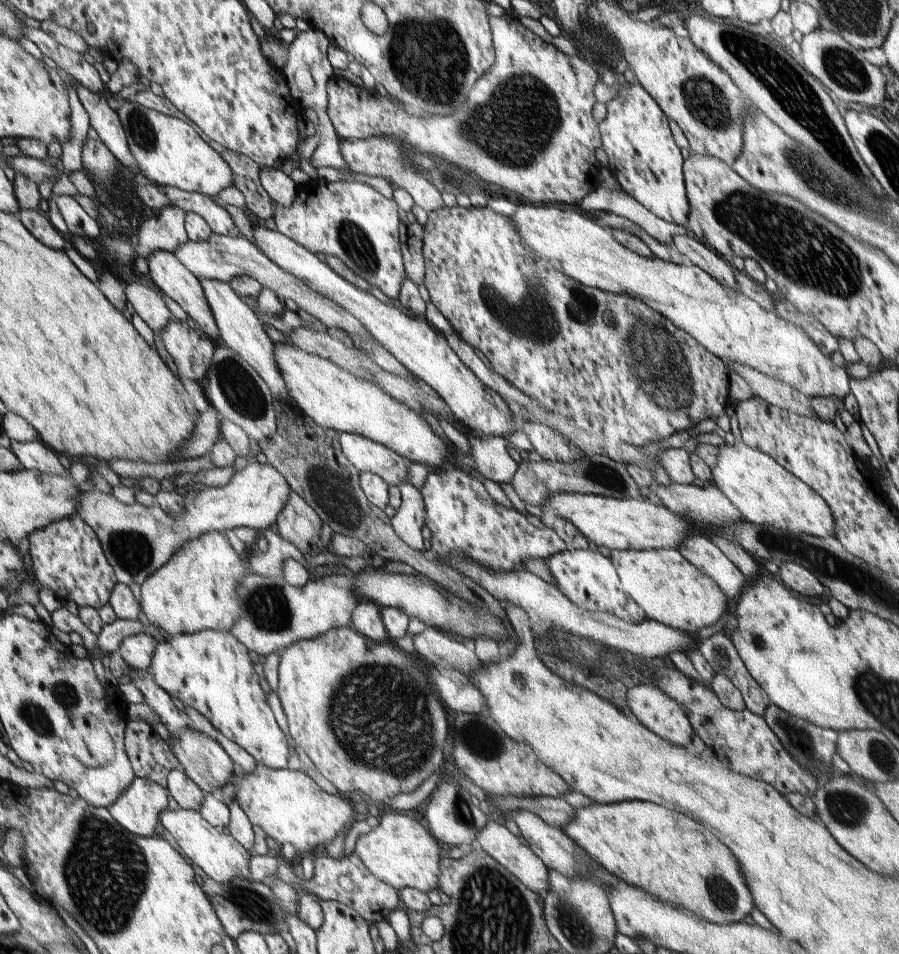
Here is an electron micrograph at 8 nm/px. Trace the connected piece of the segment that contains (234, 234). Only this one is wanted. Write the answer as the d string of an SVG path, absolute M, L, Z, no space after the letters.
M161 188L167 198L175 204L175 208L181 208L183 212L193 212L199 214L207 226L211 228L213 234L217 236L229 236L229 238L239 238L243 236L239 228L233 224L231 216L225 212L223 206L219 206L213 196L205 194L193 194L193 192L183 192L179 188Z

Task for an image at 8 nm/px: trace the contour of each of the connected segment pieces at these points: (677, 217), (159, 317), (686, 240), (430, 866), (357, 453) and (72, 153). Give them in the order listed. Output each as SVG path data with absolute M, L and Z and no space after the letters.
M633 82L621 86L617 96L607 102L607 114L599 122L601 148L607 156L607 170L619 182L623 194L633 196L645 210L669 224L687 226L689 200L683 178L683 158L671 138L667 116L657 102Z
M123 282L123 292L125 292L125 300L133 306L135 314L139 318L145 320L145 324L155 332L155 350L159 354L159 360L163 360L163 364L167 366L167 370L177 376L177 368L175 368L175 360L171 358L171 354L163 348L161 336L159 332L167 326L167 322L171 320L173 314L167 312L161 294L157 290L151 290L143 284L135 284L135 282Z
M691 234L685 236L673 236L673 246L681 252L687 264L699 266L703 272L713 276L717 282L721 282L727 288L735 288L735 280L731 274L731 262L725 262L717 252L713 252L703 242L695 240Z
M397 812L381 814L379 824L371 828L367 834L359 834L353 854L363 862L363 866L381 882L393 886L397 892L403 888L417 888L421 892L429 892L429 888L437 888L437 860L439 846L427 828L417 824L413 818Z
M339 434L339 444L343 456L355 466L355 470L373 472L381 476L389 486L407 482L405 472L411 462L391 452L383 444L377 444L359 434Z
M69 84L69 100L73 100L73 112L69 112L69 136L61 142L63 174L81 170L81 146L89 130L89 116L77 98L77 90L71 84Z

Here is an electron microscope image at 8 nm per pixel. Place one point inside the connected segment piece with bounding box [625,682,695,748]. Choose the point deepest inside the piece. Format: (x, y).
(649, 706)

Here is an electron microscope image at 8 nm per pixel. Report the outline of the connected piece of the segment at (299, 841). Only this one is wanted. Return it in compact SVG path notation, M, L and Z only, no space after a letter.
M255 764L255 768L249 774L235 772L229 778L229 784L235 788L235 798L245 810L249 822L253 828L263 830L271 840L275 840L279 846L289 842L295 852L297 850L315 850L317 846L327 846L333 836L351 822L351 806L341 796L325 794L317 788L317 784L303 772L293 770L271 770L265 764Z

